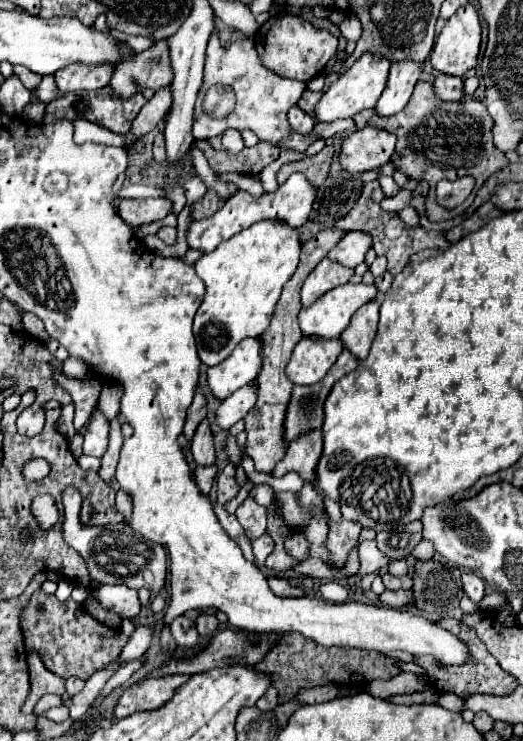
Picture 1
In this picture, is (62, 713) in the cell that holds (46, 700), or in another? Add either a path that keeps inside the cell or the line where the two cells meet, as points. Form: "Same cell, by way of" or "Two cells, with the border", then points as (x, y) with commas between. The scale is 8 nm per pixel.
Two cells, with the border (40, 715), (41, 713), (44, 713), (45, 711), (52, 709), (53, 707), (58, 707), (62, 703)

